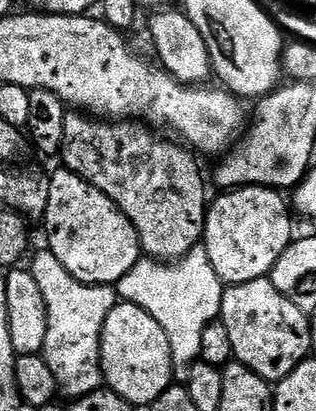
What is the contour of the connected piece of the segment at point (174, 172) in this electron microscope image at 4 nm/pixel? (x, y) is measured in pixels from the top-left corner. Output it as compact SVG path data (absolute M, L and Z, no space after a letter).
M70 113L67 114L64 121L64 141L62 142L62 150L60 152L61 166L65 170L76 173L84 181L91 183L96 189L100 189L100 193L104 193L113 201L120 209L120 213L124 213L124 217L128 217L128 221L132 221L132 225L138 234L138 240L142 246L143 256L156 259L160 263L174 263L178 259L183 259L193 247L199 246L203 242L206 234L206 212L208 210L208 198L206 199L206 179L202 176L202 171L198 168L199 160L196 158L195 152L181 142L173 141L169 143L166 139L161 139L157 130L151 129L142 121L103 121L97 117L91 117L86 113Z

